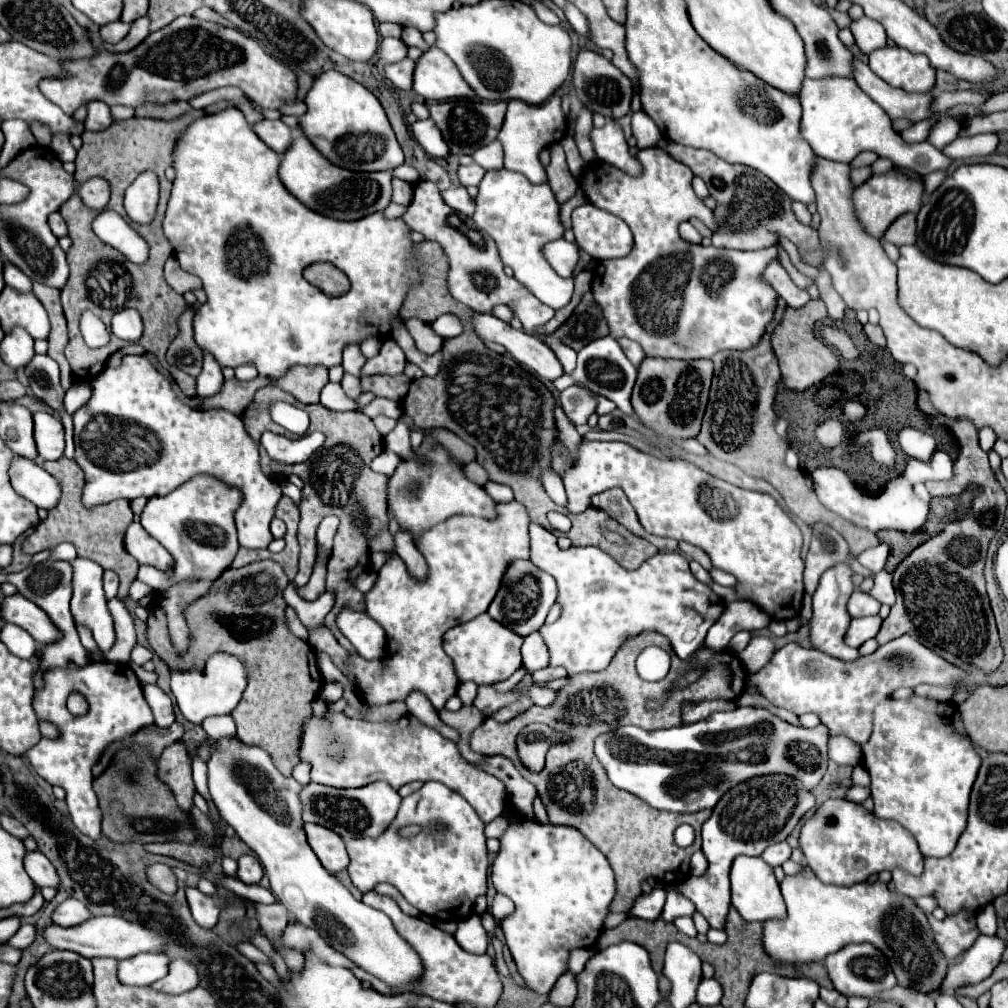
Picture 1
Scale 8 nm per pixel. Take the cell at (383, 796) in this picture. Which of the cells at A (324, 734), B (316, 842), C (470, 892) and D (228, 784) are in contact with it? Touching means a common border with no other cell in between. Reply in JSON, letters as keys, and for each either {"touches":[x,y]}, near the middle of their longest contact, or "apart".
{"A":{"touches":[355,787]},"B":{"touches":[326,827]},"C":{"touches":[382,831]},"D":{"touches":[301,804]}}

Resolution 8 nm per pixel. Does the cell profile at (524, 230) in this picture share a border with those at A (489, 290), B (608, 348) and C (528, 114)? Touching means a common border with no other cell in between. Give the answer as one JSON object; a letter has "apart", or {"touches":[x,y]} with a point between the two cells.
{"A":{"touches":[493,241]},"B":"apart","C":{"touches":[524,176]}}

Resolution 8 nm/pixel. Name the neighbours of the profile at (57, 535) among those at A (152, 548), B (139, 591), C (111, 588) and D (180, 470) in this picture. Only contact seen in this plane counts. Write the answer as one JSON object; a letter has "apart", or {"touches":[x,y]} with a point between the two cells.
{"A":{"touches":[125,546]},"B":{"touches":[129,586]},"C":{"touches":[118,579]},"D":{"touches":[83,486]}}

